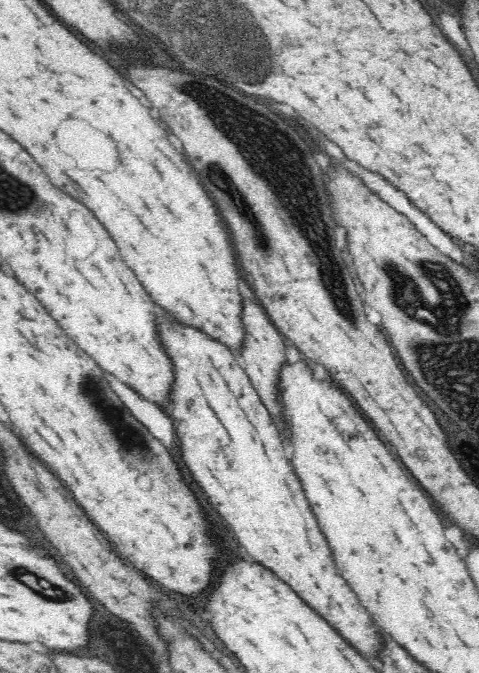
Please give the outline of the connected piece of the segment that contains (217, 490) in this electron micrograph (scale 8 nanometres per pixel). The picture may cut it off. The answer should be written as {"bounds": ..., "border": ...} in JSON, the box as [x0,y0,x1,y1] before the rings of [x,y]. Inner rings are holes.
{"bounds":[158,316,378,656],"border":[[[172,316],[158,320],[158,336],[164,352],[172,360],[172,416],[176,420],[176,434],[180,440],[184,464],[190,468],[194,480],[206,490],[212,506],[232,526],[236,538],[256,562],[270,566],[274,574],[278,574],[284,582],[290,582],[290,586],[294,586],[294,590],[298,590],[298,594],[302,594],[302,598],[306,598],[306,602],[310,602],[318,614],[330,618],[330,622],[338,626],[338,632],[348,642],[354,642],[362,654],[375,656],[374,650],[378,650],[378,626],[370,622],[364,606],[358,602],[358,596],[338,574],[330,548],[318,528],[308,500],[304,498],[298,476],[294,474],[284,454],[284,446],[272,422],[270,408],[266,408],[261,396],[252,388],[253,384],[244,372],[243,364],[238,364],[236,356],[224,344],[198,328],[178,324]]]}

